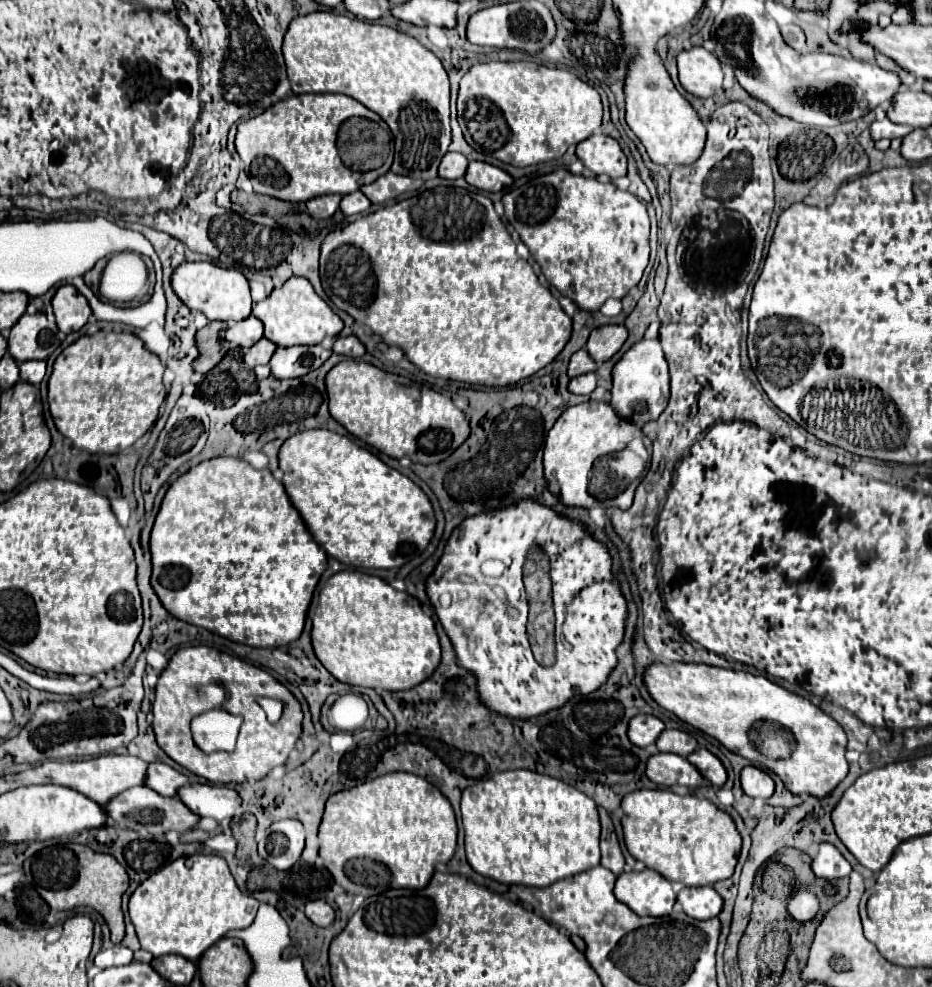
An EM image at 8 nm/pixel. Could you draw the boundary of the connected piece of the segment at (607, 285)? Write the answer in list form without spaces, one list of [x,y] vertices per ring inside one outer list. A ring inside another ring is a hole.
[[[557,169],[503,195],[503,205],[505,217],[529,247],[549,285],[563,297],[569,297],[579,309],[599,311],[607,299],[623,299],[641,281],[649,263],[649,215],[643,203],[629,191],[617,189],[612,182],[599,183],[597,179]]]

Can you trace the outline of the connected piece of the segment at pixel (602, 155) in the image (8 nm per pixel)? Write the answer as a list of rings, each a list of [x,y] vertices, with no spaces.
[[[595,133],[589,139],[581,141],[575,149],[575,155],[583,161],[587,169],[595,175],[609,175],[611,179],[623,177],[627,173],[627,157],[621,151],[619,143],[603,133]]]

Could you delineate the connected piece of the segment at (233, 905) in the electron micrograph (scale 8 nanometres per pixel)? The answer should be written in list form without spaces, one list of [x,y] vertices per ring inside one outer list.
[[[195,853],[145,879],[129,899],[129,919],[135,925],[141,949],[153,953],[153,957],[175,953],[197,961],[227,931],[249,927],[257,907],[257,899],[239,891],[223,857]]]

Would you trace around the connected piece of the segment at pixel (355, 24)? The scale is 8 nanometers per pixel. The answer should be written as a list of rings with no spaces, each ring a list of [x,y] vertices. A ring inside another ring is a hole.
[[[315,11],[291,21],[285,33],[282,53],[293,93],[345,93],[377,115],[391,127],[395,139],[395,161],[391,171],[419,179],[437,177],[437,167],[451,143],[449,127],[449,79],[441,61],[417,39],[379,23],[357,21],[329,11]]]

